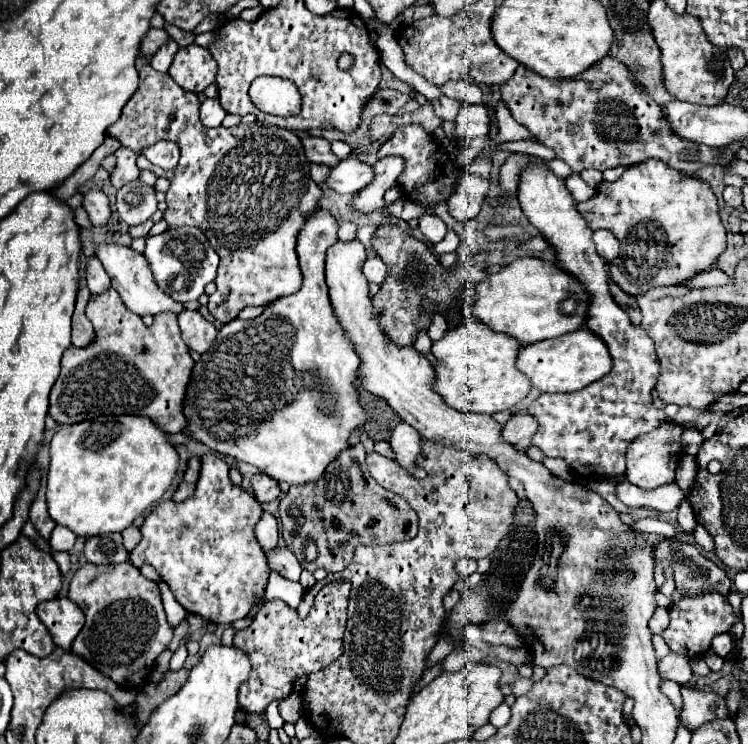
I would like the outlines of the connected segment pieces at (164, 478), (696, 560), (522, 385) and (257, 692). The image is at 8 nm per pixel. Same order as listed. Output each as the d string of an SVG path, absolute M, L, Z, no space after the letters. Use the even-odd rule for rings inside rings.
M98 416L94 420L84 420L80 424L62 426L50 442L50 458L52 460L50 460L50 470L48 470L48 492L46 492L48 512L56 524L64 524L72 528L76 536L98 536L98 534L126 530L138 516L146 512L146 508L150 508L154 502L158 502L164 496L164 492L170 488L172 480L176 478L178 464L180 464L180 456L176 452L176 446L168 440L168 434L162 428L156 428L156 424L152 424L152 420L148 420L146 416Z
M662 538L654 544L652 558L654 558L654 566L672 568L674 584L676 584L676 590L680 592L680 596L702 596L704 592L720 592L722 596L728 596L728 592L730 592L732 584L730 584L728 576L722 572L722 568L718 568L706 556L698 554L696 546L692 546L688 542L680 542L676 538Z
M477 319L465 320L442 340L432 344L432 354L436 358L434 388L452 408L462 412L496 414L510 410L524 400L532 388L532 382L516 368L516 356L520 348L522 344L512 340L512 336L492 332Z
M348 580L328 582L316 594L314 606L304 620L300 620L296 612L280 600L264 602L252 624L236 632L234 646L242 648L252 662L252 672L238 692L242 710L264 712L272 700L286 698L298 678L326 668L342 654L342 634L346 626L350 588L352 584L348 584Z

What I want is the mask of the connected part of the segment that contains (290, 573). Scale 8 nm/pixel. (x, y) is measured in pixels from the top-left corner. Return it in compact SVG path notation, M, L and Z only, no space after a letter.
M276 548L274 552L270 552L268 554L268 566L270 566L270 570L280 572L288 580L300 580L302 566L288 548Z

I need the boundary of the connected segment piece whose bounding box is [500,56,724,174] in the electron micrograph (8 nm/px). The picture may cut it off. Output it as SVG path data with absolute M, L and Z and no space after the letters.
M612 56L602 58L570 80L548 80L520 64L514 76L500 84L500 92L514 120L526 126L538 144L554 150L556 158L566 162L574 174L580 174L586 168L604 172L650 158L658 158L670 168L686 174L724 164L722 148L694 144L676 136L676 132L670 132L672 128L662 106L658 106L652 96L636 84L632 72Z

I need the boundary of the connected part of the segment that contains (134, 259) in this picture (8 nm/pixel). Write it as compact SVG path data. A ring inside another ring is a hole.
M104 244L98 248L96 252L98 260L102 262L104 270L108 272L108 276L112 278L112 288L116 288L116 292L120 294L120 298L124 300L124 304L138 316L146 316L146 314L160 314L160 312L174 312L180 314L184 308L182 302L172 300L166 292L162 292L162 288L156 284L156 278L152 276L152 268L148 268L148 260L144 260L144 254L126 248L126 246L118 246L118 244Z

